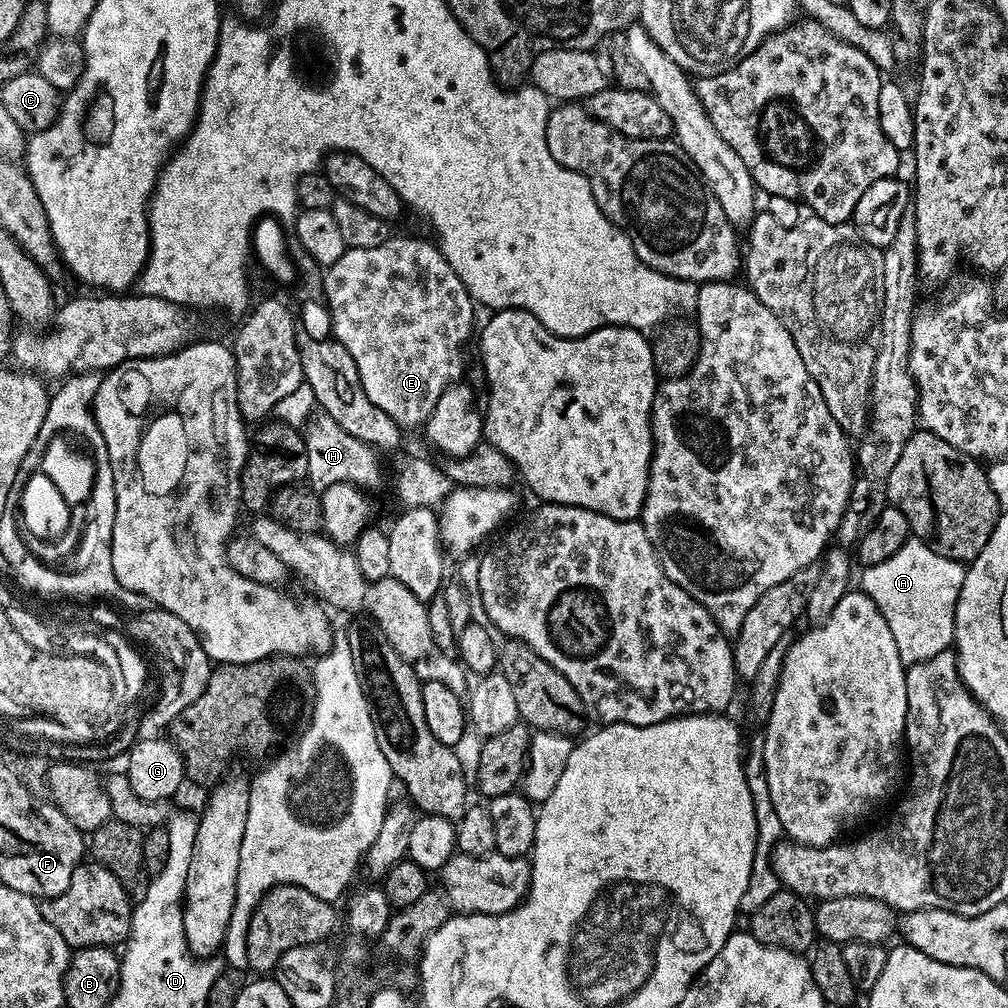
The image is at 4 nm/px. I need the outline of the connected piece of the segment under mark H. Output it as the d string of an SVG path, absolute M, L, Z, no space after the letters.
M317 411L304 430L305 448L307 450L307 483L317 492L323 492L332 485L355 484L365 491L376 489L382 482L382 468L378 462L377 449L372 448L361 439L347 434L342 426L326 415Z

